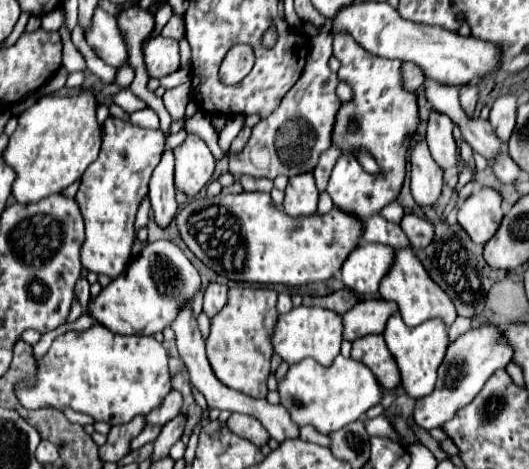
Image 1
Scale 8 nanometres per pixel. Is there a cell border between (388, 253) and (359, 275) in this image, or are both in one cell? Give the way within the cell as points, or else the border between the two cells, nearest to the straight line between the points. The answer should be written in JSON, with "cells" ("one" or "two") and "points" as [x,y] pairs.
{"cells":"one","points":[[368,259]]}

